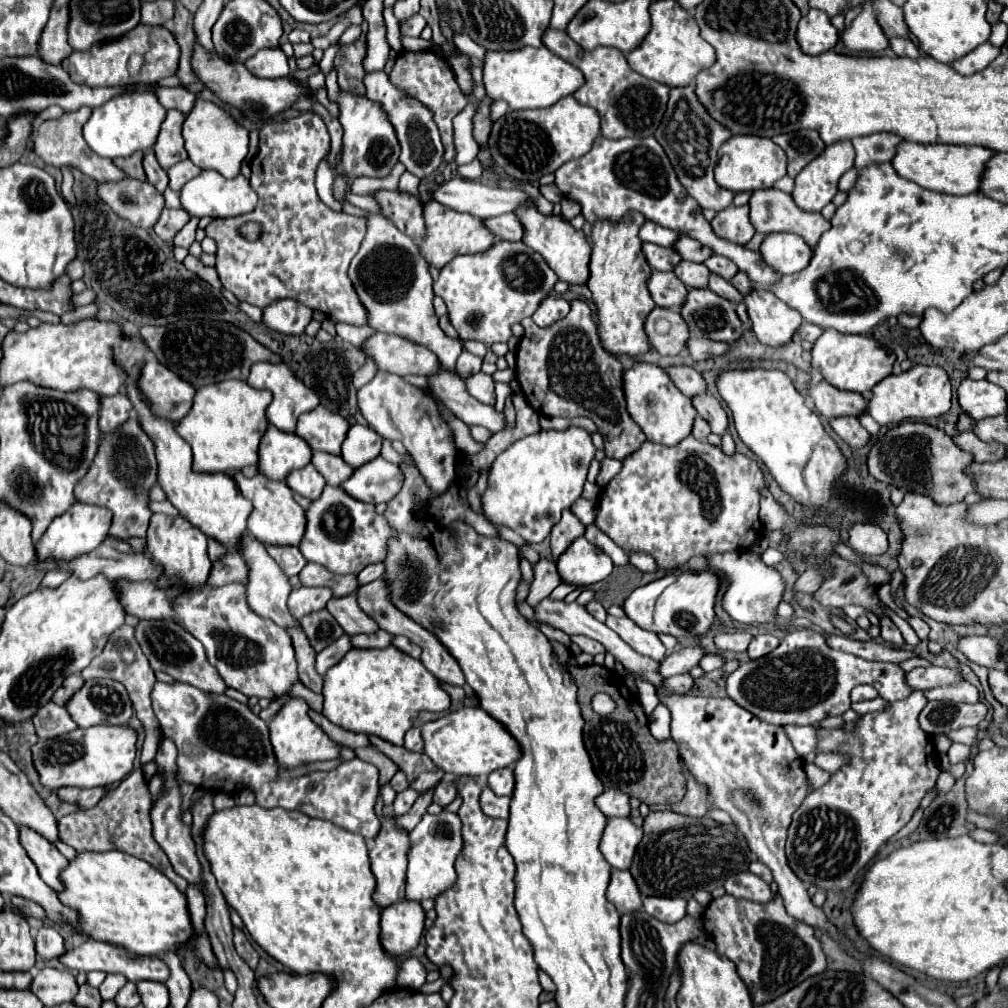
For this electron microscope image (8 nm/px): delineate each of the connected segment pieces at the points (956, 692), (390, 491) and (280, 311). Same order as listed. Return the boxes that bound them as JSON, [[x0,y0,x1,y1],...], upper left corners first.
[[924,682,980,702],[340,456,404,504],[264,298,312,334]]

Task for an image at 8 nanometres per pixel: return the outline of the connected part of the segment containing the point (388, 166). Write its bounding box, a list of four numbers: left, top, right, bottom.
[326,72,400,188]

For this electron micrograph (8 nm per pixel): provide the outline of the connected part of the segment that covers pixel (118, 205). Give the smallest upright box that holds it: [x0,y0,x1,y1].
[98,178,164,228]

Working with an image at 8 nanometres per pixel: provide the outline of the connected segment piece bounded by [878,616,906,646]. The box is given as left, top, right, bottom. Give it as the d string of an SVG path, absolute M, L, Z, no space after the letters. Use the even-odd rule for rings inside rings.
M878 616L880 620L880 630L882 630L882 638L888 642L888 644L894 644L894 646L904 646L904 638L900 634L900 630L892 624L890 618L884 618L884 616Z

